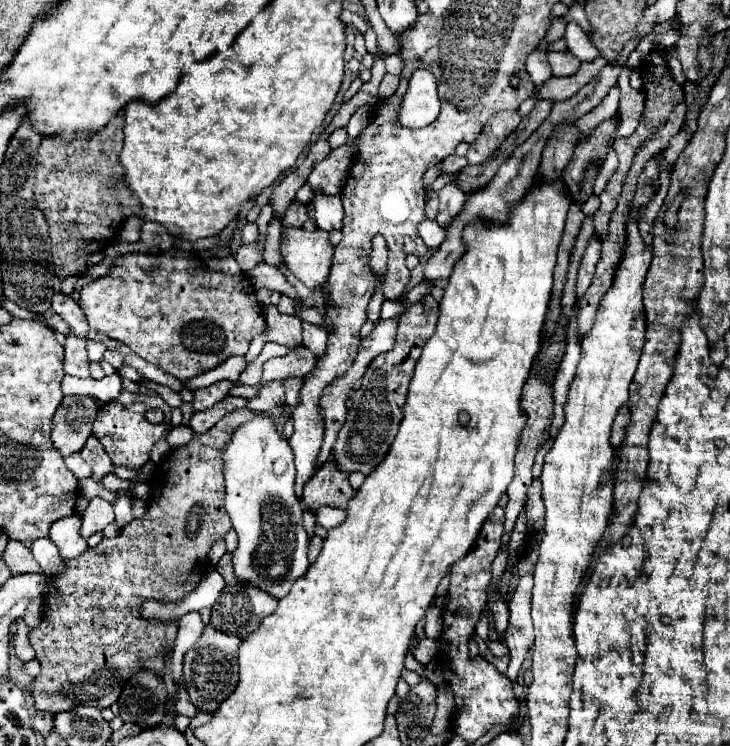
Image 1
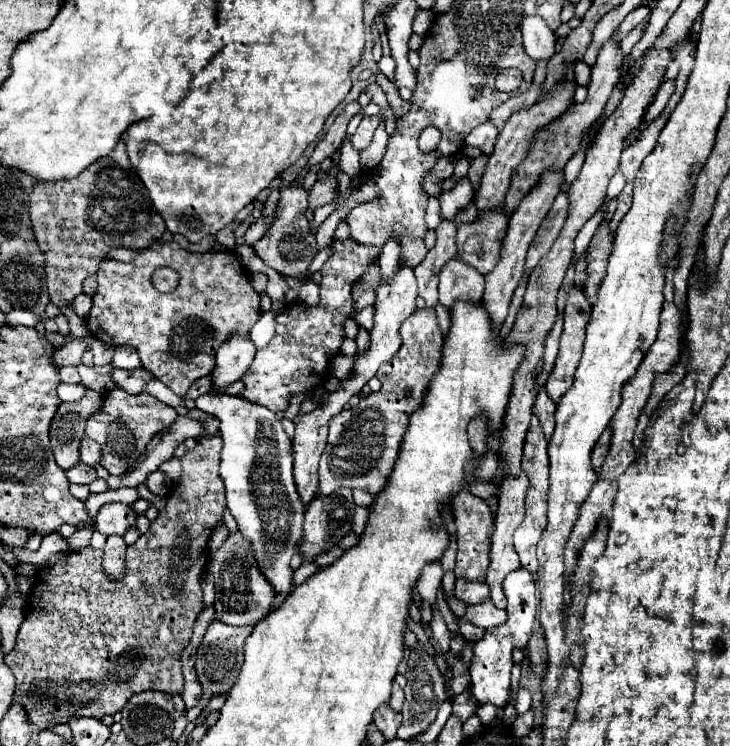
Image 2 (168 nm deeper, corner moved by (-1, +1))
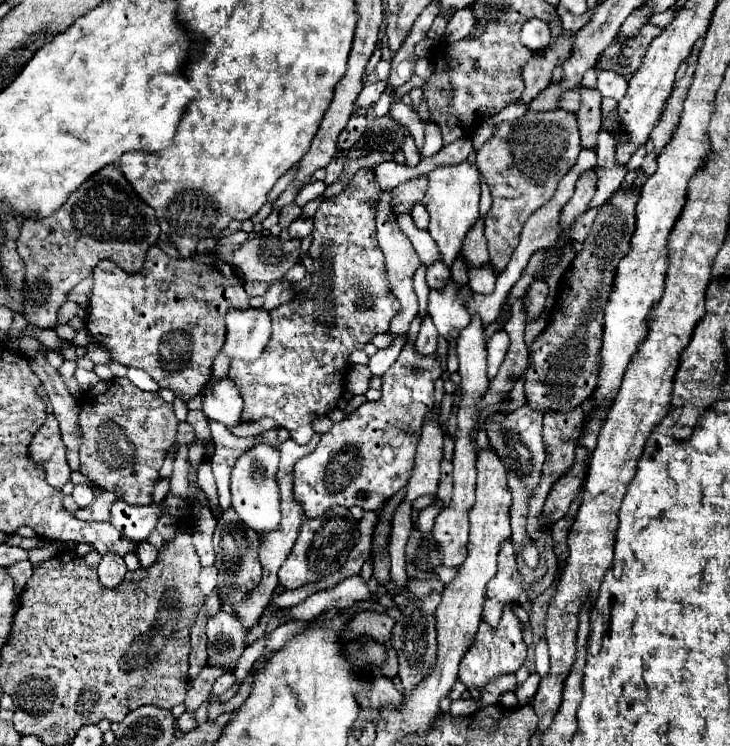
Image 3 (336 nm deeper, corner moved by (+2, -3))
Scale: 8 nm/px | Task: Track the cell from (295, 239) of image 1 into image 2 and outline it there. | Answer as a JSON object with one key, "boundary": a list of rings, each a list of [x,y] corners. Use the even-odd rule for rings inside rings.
{"boundary":[[[281,187],[281,199],[277,203],[277,211],[275,211],[275,221],[271,223],[271,227],[267,229],[267,233],[253,245],[255,253],[273,269],[277,269],[283,275],[289,277],[305,277],[307,269],[313,261],[313,257],[317,255],[317,241],[315,235],[305,227],[307,217],[307,191],[303,187]]]}

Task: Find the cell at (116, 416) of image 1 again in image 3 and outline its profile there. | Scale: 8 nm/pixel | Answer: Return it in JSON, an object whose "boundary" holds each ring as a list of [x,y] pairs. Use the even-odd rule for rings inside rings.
{"boundary":[[[110,379],[98,381],[92,389],[84,391],[80,397],[80,415],[78,415],[78,435],[82,439],[80,453],[80,473],[94,481],[98,487],[118,493],[128,505],[150,505],[154,487],[160,479],[160,467],[166,457],[168,447],[176,441],[178,419],[170,403],[166,403],[158,393],[146,393],[130,383],[130,379]]]}

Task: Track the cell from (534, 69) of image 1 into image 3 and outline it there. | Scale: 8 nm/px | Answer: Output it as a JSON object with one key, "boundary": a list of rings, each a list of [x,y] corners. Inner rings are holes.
{"boundary":[[[530,19],[524,23],[522,31],[520,31],[520,41],[532,49],[534,53],[544,49],[550,43],[550,29],[546,21],[538,21],[538,19]]]}

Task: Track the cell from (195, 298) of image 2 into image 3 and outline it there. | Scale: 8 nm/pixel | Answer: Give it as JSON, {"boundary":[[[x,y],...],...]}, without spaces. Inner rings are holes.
{"boundary":[[[160,247],[148,249],[148,259],[142,271],[126,273],[114,261],[100,261],[94,267],[94,285],[86,317],[86,327],[96,343],[110,349],[112,359],[146,371],[160,387],[170,389],[182,401],[190,401],[198,395],[212,377],[212,359],[224,345],[224,315],[230,307],[246,309],[250,297],[246,295],[242,281],[234,275],[232,267],[220,261],[216,255],[194,255],[188,259],[176,259],[166,255]]]}

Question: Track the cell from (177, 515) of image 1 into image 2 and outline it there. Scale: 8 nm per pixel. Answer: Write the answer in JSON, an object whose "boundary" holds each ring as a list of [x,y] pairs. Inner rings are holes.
{"boundary":[[[219,433],[201,437],[195,449],[185,451],[181,457],[181,479],[171,487],[165,509],[151,521],[147,533],[133,545],[127,545],[125,575],[121,579],[107,577],[103,569],[103,551],[93,547],[73,551],[53,567],[47,565],[39,569],[29,595],[29,609],[17,635],[17,645],[5,655],[5,663],[17,679],[13,699],[27,709],[31,721],[39,729],[67,723],[71,717],[101,719],[103,715],[117,713],[127,699],[139,691],[183,691],[181,651],[187,647],[193,623],[203,611],[201,577],[209,561],[207,543],[225,513],[225,489],[217,471],[219,453]]]}

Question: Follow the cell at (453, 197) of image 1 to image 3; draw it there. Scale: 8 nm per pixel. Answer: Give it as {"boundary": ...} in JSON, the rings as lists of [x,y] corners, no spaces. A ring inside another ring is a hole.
{"boundary":[[[426,315],[418,333],[418,353],[436,353],[436,339],[438,339],[438,331],[434,329],[432,319]]]}

